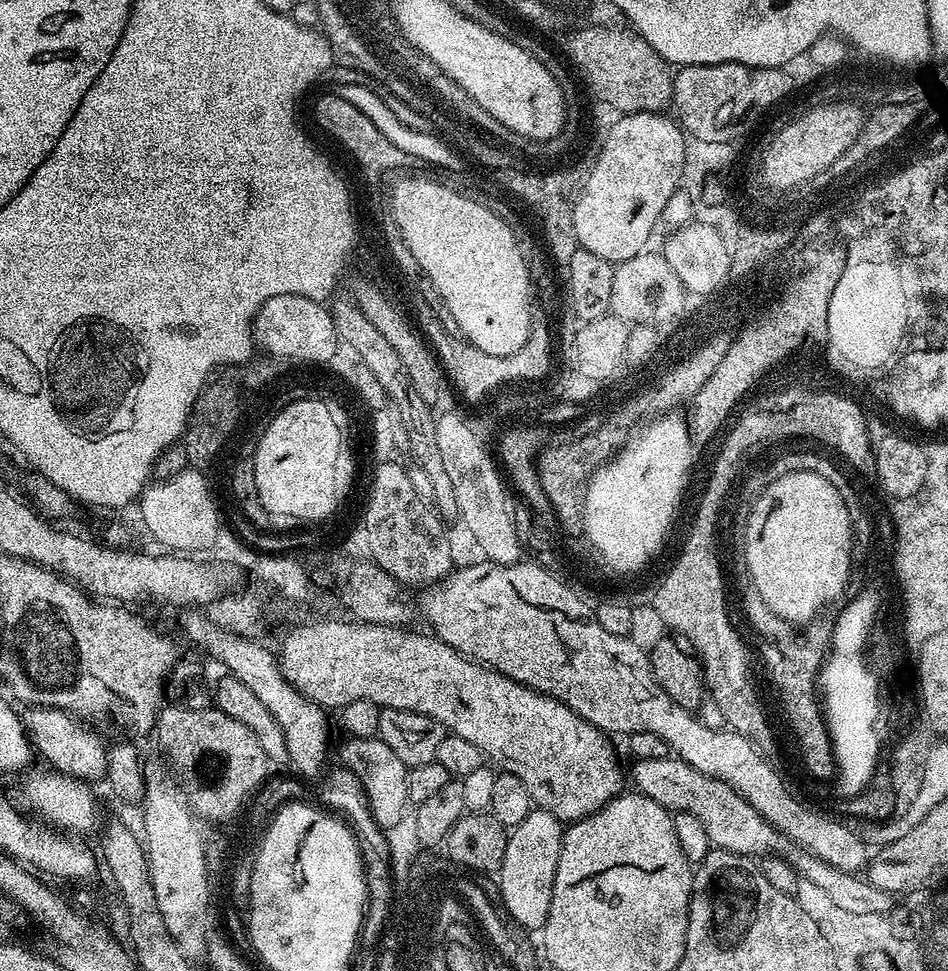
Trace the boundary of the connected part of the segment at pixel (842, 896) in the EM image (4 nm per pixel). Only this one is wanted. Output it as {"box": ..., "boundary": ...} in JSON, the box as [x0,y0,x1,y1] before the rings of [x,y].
{"box":[630,754,886,917],"boundary":[[[672,754],[666,758],[636,760],[633,765],[632,772],[630,768],[630,780],[636,783],[633,784],[635,791],[658,802],[658,806],[670,813],[694,814],[694,818],[702,822],[715,847],[753,858],[786,857],[797,873],[805,881],[820,887],[834,905],[851,914],[880,917],[884,913],[886,898],[878,886],[871,884],[863,875],[838,870],[828,862],[822,862],[822,858],[795,847],[788,837],[766,822],[766,818],[762,818],[762,814],[758,814],[758,810],[754,810],[754,806],[750,806],[750,802],[746,802],[746,798],[742,798],[742,794],[735,792],[726,782],[694,770],[694,766]]]}

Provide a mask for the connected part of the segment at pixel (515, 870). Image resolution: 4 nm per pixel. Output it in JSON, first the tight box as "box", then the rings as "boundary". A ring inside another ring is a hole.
{"box":[498,807,565,929],"boundary":[[[533,807],[518,827],[511,829],[506,842],[506,858],[498,873],[503,911],[512,915],[513,925],[543,929],[550,914],[550,898],[554,898],[554,874],[558,874],[558,858],[562,854],[565,825],[554,814]]]}

